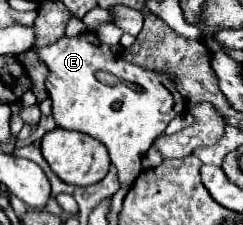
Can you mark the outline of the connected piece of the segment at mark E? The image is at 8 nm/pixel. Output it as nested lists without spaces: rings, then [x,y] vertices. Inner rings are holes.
[[[82,32],[78,36],[64,36],[60,38],[56,44],[50,44],[46,48],[42,48],[38,52],[38,56],[48,64],[50,68],[50,76],[46,78],[46,90],[48,96],[52,100],[52,116],[56,120],[56,124],[60,128],[68,128],[68,130],[78,130],[84,132],[92,138],[96,138],[98,142],[102,142],[110,154],[112,164],[118,170],[118,182],[122,188],[128,188],[128,184],[134,182],[134,178],[138,178],[138,174],[142,172],[142,158],[146,156],[152,140],[166,130],[166,126],[170,124],[170,120],[178,114],[186,112],[186,102],[182,100],[182,96],[178,96],[176,92],[176,84],[174,80],[170,80],[166,76],[166,72],[158,72],[158,70],[146,70],[138,64],[130,64],[126,60],[122,60],[122,56],[114,54],[110,46],[102,44],[98,40],[98,36],[94,32]],[[98,70],[106,70],[116,74],[118,78],[126,80],[128,84],[136,84],[140,90],[134,90],[132,86],[106,86],[100,84],[96,80],[96,72]]]

